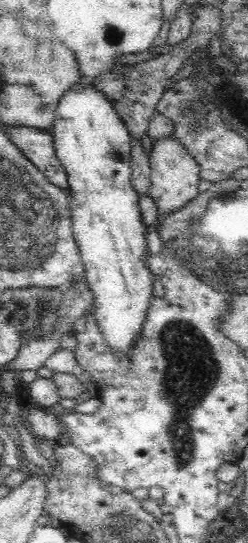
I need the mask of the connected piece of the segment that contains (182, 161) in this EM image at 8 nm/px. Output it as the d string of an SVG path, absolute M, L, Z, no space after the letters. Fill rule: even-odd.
M162 140L154 144L149 154L150 188L149 196L156 205L158 212L173 213L181 211L186 204L198 196L198 182L200 167L194 161L192 154L188 153L183 144L176 140Z

